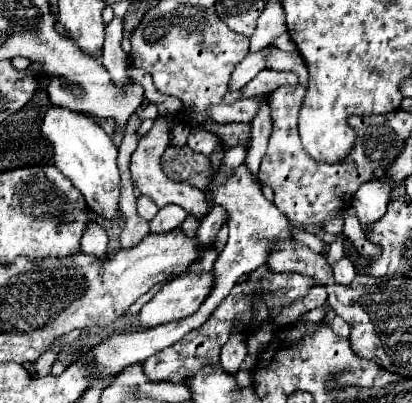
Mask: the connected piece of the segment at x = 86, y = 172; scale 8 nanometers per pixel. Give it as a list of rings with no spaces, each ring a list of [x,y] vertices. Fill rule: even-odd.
[[[51,105],[47,107],[47,117],[43,117],[41,121],[41,135],[51,143],[53,163],[83,193],[89,209],[109,219],[117,217],[119,215],[117,147],[113,145],[105,129],[83,113]]]

